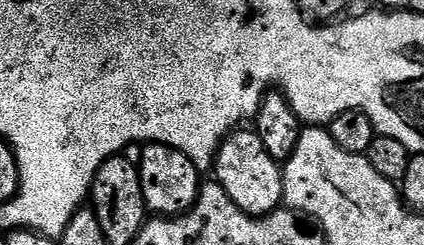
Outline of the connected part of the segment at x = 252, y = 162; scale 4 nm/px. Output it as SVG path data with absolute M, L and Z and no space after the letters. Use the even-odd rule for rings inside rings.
M239 128L226 137L212 167L213 177L228 192L230 199L245 212L261 216L272 214L283 205L282 166L268 156L268 148L260 141L260 136L253 129Z

